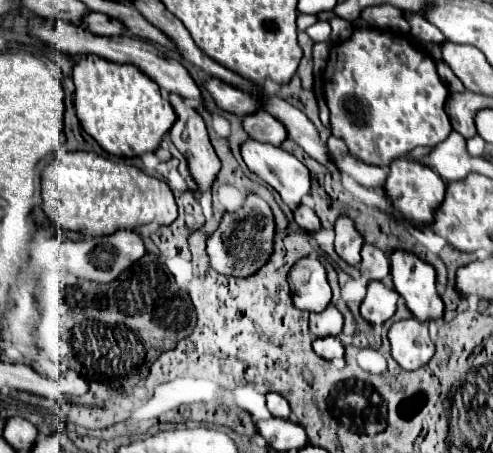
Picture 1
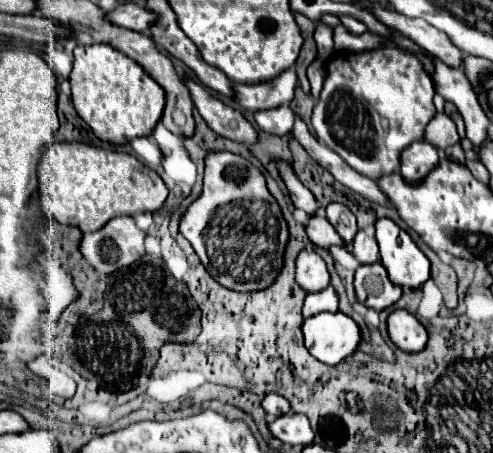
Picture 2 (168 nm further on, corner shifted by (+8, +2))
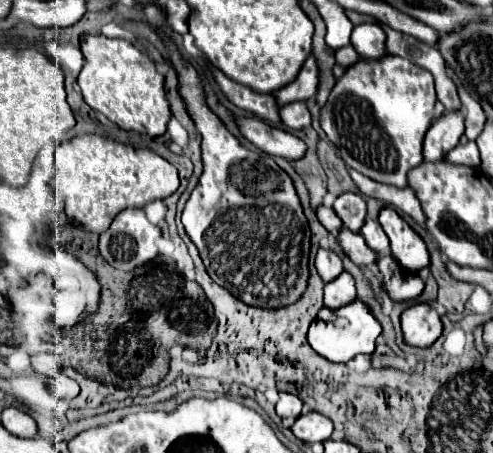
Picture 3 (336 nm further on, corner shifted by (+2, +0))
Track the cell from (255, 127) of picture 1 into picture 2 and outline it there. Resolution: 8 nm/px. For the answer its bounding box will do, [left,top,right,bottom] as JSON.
[254,105,294,135]

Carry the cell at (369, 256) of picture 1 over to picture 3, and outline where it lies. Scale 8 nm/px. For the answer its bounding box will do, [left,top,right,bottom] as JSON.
[360,219,390,255]

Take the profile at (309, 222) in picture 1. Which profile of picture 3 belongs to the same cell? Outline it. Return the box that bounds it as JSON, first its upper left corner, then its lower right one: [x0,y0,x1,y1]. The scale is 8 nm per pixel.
[336,227,376,267]

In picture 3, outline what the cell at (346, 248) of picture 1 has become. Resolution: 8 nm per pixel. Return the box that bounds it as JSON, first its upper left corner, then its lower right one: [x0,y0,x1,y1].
[332,193,366,233]

